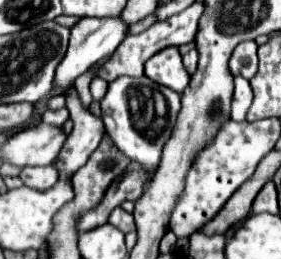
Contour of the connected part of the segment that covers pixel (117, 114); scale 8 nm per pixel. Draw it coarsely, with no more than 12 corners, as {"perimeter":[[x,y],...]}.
{"perimeter":[[119,77],[105,131],[149,173],[177,121],[179,93]]}

